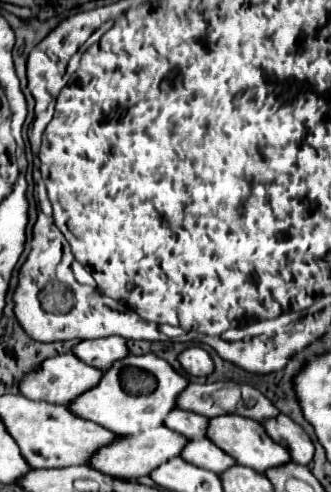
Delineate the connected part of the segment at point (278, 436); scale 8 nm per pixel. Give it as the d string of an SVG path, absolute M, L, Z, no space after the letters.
M278 414L276 418L262 422L262 426L266 428L268 436L276 444L284 446L290 452L294 462L298 462L302 466L310 464L310 460L314 456L314 444L308 438L308 434L298 424L294 424L288 416Z

